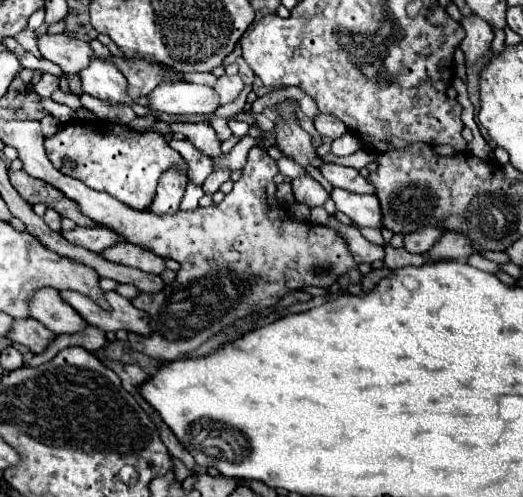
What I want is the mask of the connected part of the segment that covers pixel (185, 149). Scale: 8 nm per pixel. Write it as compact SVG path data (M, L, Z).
M171 140L169 146L171 146L173 150L177 150L177 152L185 158L185 162L189 164L189 172L187 172L189 182L191 182L191 184L197 184L197 186L203 186L205 178L207 178L207 176L211 174L211 170L213 170L211 158L205 156L205 154L201 154L189 140Z

